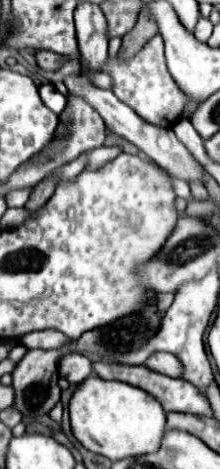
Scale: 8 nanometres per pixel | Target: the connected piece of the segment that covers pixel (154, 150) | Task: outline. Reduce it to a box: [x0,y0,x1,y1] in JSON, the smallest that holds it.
[65,74,203,180]

